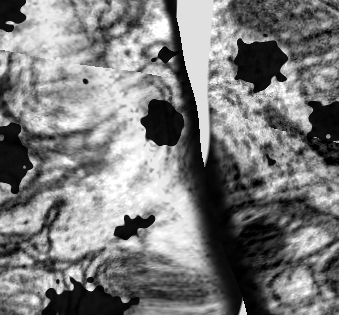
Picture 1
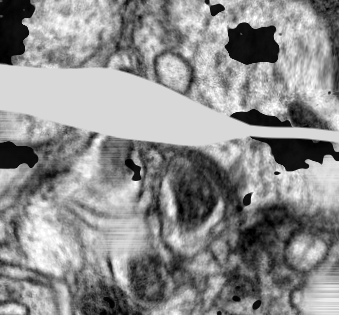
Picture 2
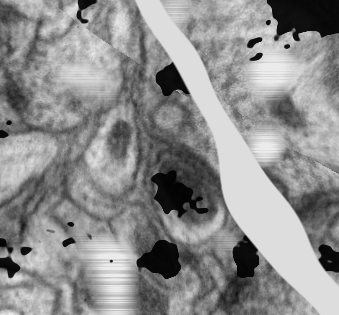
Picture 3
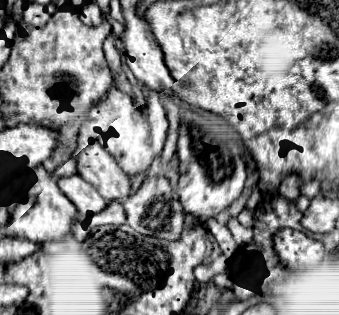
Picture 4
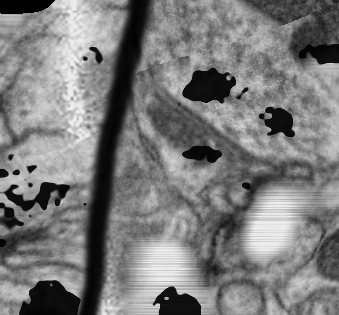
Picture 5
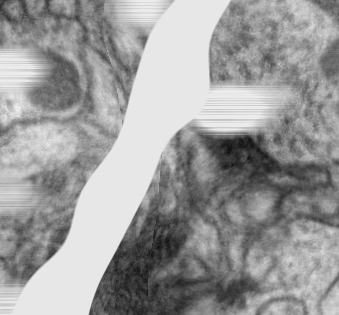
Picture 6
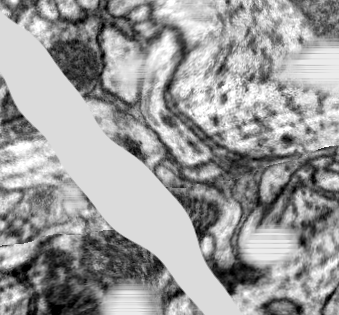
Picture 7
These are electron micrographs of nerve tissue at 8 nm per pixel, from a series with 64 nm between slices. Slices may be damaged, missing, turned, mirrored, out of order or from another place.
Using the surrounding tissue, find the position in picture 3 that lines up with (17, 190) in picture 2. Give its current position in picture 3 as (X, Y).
(35, 183)

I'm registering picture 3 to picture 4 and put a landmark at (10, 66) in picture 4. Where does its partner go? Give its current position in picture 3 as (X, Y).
(30, 76)

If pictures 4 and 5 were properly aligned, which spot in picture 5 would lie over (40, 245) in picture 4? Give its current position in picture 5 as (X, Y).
(65, 260)

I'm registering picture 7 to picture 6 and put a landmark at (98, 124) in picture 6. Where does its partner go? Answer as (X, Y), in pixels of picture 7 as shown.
(110, 101)

